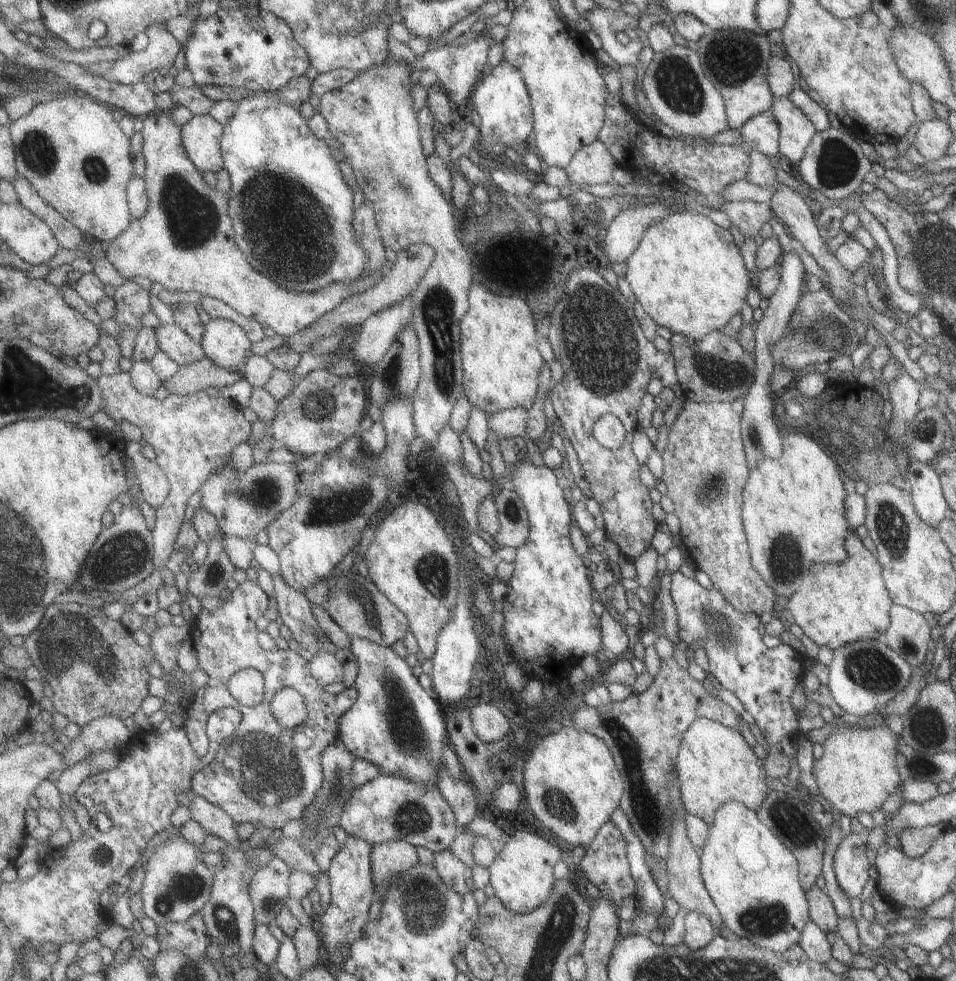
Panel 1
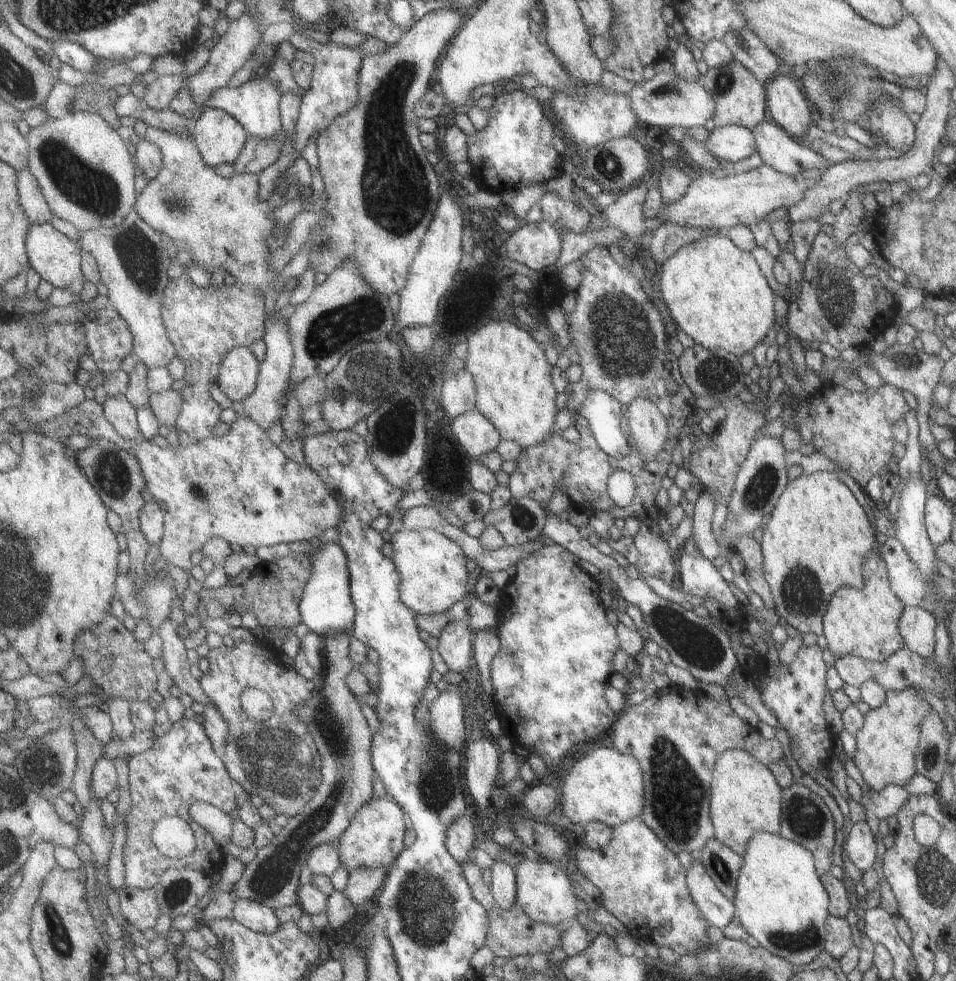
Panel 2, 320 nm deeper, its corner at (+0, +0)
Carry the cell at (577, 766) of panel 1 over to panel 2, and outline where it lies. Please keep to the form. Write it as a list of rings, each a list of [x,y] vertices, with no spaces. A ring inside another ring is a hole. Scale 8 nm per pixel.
[[[600,743],[590,754],[587,754],[571,766],[567,776],[563,778],[561,786],[562,812],[571,822],[575,822],[584,830],[583,842],[590,849],[604,849],[613,840],[613,827],[637,819],[646,810],[646,788],[644,770],[640,760],[633,755],[628,755],[617,750],[609,743]]]

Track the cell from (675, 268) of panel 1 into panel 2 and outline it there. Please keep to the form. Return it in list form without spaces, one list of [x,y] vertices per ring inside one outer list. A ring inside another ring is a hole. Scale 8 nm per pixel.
[[[727,234],[719,235],[707,235],[703,238],[700,238],[694,243],[685,245],[681,248],[680,251],[677,251],[669,260],[662,262],[658,265],[658,275],[659,275],[659,284],[660,284],[660,293],[662,294],[661,298],[664,299],[668,310],[673,316],[677,330],[682,330],[684,333],[689,335],[697,345],[704,346],[708,349],[725,349],[729,352],[732,352],[735,356],[742,357],[744,354],[751,352],[767,334],[767,330],[771,328],[773,324],[773,292],[771,289],[774,285],[767,286],[765,278],[763,278],[764,273],[761,272],[759,267],[758,260],[753,256],[751,251],[746,251],[745,249],[739,248],[733,240],[731,240]]]

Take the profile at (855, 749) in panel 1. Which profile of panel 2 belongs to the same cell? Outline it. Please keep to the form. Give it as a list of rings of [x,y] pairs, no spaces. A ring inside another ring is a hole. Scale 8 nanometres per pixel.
[[[911,687],[896,691],[886,691],[884,703],[870,709],[863,717],[862,728],[855,734],[857,750],[853,764],[861,772],[863,782],[878,791],[887,785],[904,785],[916,774],[914,754],[917,741],[920,739],[920,724],[932,707],[921,699]]]

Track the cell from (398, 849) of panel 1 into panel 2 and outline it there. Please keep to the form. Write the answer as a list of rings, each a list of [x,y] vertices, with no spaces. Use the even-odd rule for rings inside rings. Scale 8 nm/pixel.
[[[361,867],[349,874],[343,891],[355,906],[361,906],[379,894],[388,877],[387,871],[385,867]]]

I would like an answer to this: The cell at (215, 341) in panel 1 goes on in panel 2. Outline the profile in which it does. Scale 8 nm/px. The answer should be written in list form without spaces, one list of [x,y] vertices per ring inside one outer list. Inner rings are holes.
[[[245,345],[235,347],[222,360],[217,384],[231,400],[243,402],[256,391],[260,370],[261,363],[257,361],[257,356],[249,350],[249,347]]]

